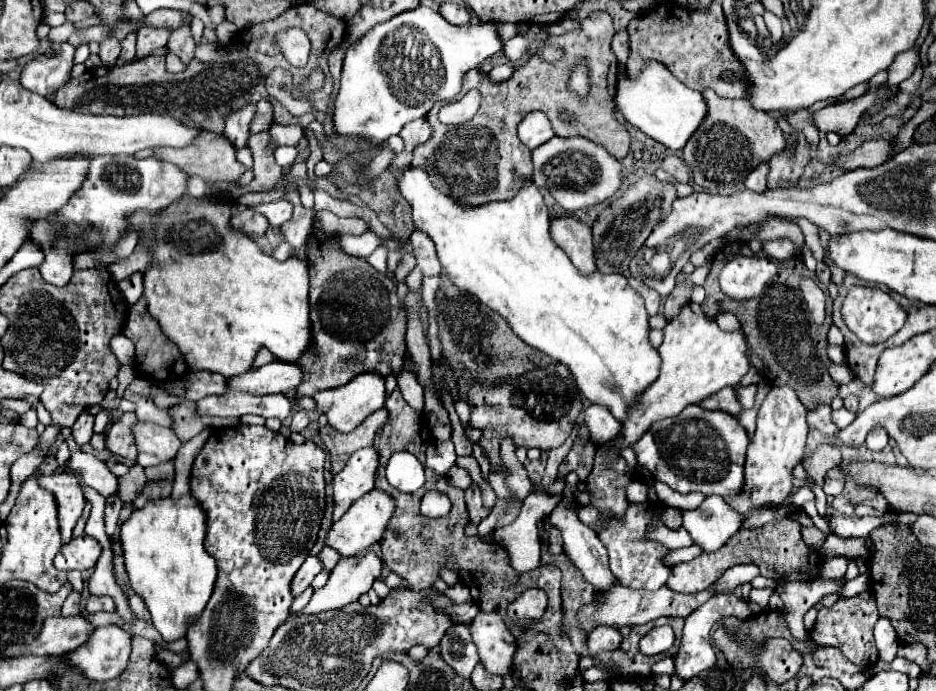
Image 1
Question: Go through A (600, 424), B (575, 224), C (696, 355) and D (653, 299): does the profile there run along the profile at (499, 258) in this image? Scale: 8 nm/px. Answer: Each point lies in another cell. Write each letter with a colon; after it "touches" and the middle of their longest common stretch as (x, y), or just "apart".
A: touches (608, 410)
B: touches (564, 251)
C: touches (646, 386)
D: touches (640, 295)

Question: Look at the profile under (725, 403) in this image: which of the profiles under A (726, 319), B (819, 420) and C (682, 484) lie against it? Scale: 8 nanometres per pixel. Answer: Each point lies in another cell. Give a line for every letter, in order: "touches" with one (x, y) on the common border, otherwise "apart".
A: apart
B: apart
C: touches (719, 410)

